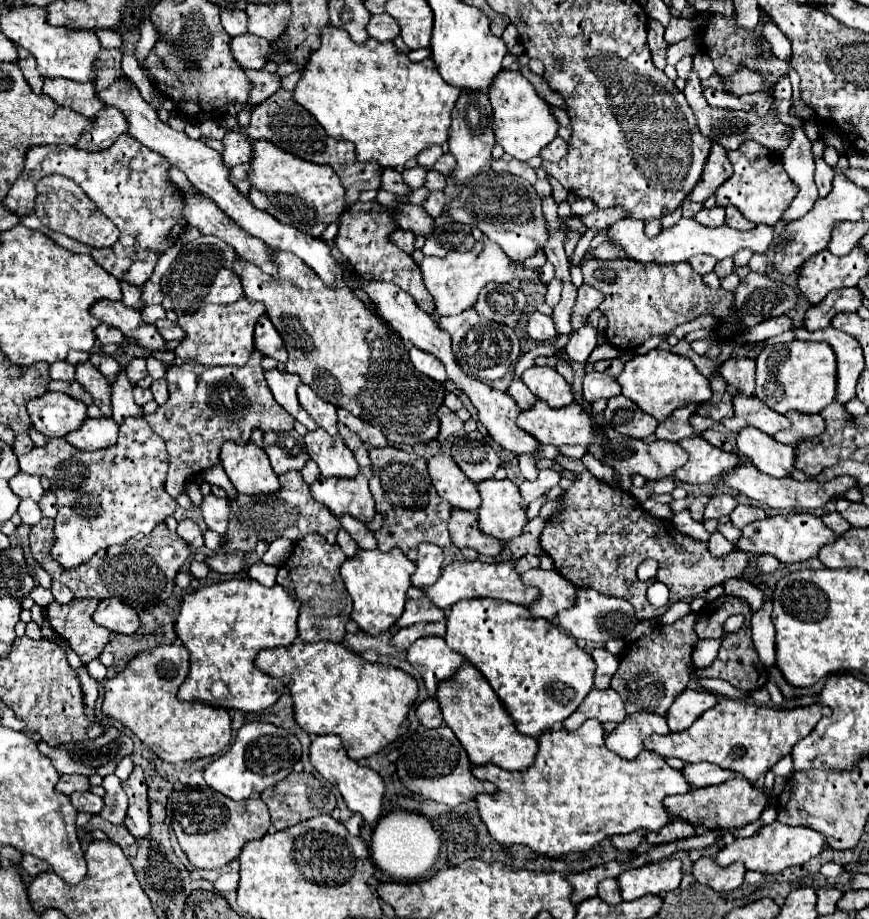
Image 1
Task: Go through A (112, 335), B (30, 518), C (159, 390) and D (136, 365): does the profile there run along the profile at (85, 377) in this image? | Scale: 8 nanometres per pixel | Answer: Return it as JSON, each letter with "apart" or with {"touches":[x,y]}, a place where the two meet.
{"A":"apart","B":"apart","C":"apart","D":"apart"}

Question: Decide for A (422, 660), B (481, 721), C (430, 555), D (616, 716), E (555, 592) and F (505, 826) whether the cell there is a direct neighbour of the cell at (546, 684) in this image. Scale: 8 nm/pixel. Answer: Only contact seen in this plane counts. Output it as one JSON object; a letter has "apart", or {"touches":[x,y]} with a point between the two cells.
{"A":{"touches":[453,649]},"B":{"touches":[499,700]},"C":"apart","D":{"touches":[578,705]},"E":{"touches":[538,617]},"F":{"touches":[543,732]}}

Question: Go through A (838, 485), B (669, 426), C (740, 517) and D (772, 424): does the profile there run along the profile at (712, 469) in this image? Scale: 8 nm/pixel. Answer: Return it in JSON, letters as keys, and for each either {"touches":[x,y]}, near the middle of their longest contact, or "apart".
{"A":{"touches":[731,468]},"B":{"touches":[688,436]},"C":"apart","D":"apart"}

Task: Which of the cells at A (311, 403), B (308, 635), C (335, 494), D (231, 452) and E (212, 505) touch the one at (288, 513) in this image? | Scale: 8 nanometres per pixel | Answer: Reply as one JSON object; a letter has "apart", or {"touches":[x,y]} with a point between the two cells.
{"A":"apart","B":{"touches":[316,533]},"C":{"touches":[321,502]},"D":{"touches":[263,493]},"E":{"touches":[227,516]}}

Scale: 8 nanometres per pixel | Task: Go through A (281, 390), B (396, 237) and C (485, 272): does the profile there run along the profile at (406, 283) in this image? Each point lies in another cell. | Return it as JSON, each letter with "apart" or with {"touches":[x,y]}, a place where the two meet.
{"A":"apart","B":{"touches":[397,245]},"C":{"touches":[427,288]}}

